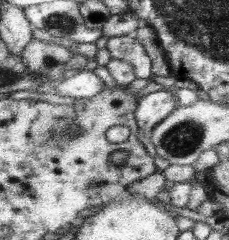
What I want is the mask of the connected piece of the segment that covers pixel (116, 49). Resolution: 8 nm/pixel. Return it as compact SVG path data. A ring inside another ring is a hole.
M135 35L110 37L103 44L107 47L111 57L131 62L141 79L149 79L154 74L151 56Z

